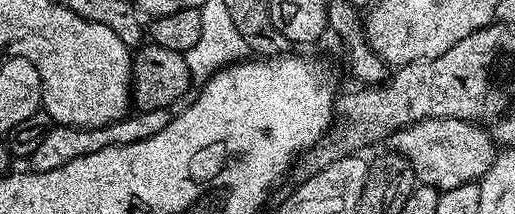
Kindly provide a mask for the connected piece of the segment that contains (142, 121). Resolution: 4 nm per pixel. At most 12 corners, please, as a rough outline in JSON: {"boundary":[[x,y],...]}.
{"boundary":[[171,108],[132,111],[100,128],[52,126],[30,156],[57,170],[165,130]]}

